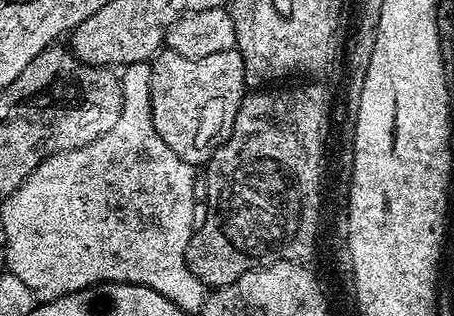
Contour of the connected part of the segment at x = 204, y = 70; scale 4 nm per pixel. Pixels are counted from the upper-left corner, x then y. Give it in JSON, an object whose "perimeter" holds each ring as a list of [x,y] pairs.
{"perimeter":[[[228,49],[219,51],[219,55],[203,55],[203,59],[187,59],[178,53],[161,51],[151,64],[151,95],[147,104],[151,107],[156,137],[163,139],[188,165],[204,166],[231,135],[235,115],[247,92],[240,53]]]}

